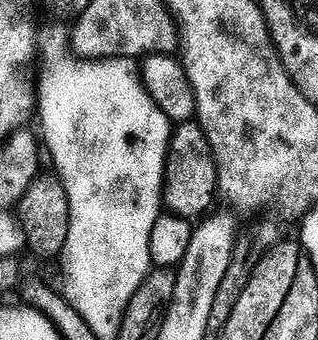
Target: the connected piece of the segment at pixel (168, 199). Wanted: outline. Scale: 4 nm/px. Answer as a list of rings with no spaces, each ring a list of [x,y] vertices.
[[[198,121],[180,123],[172,131],[170,150],[167,152],[166,174],[163,179],[166,211],[190,222],[202,219],[212,209],[210,206],[218,188],[218,168],[204,131]]]

